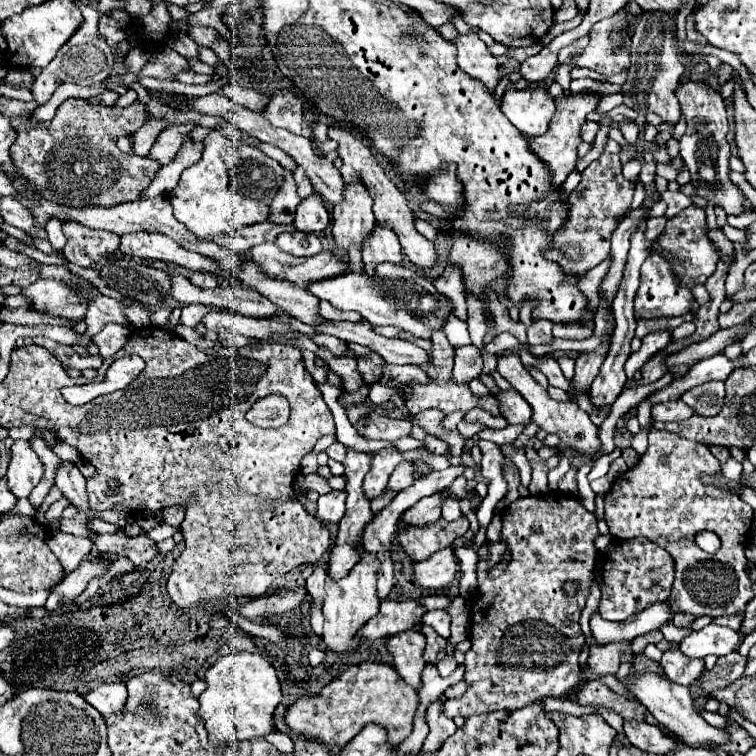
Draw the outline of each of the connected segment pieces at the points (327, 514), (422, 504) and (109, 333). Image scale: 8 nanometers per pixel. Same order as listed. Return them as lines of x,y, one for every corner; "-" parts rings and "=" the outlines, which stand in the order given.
331,491
317,499
317,519
325,525
339,523
345,513
345,491
=
435,493
431,497
425,497
417,501
413,507
409,507
401,519
399,525
429,525
441,517
441,497
443,493
=
107,323
107,325
93,337
93,341
99,345
99,355
101,355
101,357
109,357
109,355
113,355
117,349
121,349
121,345
125,343
125,337
129,337
129,331
127,331
123,325

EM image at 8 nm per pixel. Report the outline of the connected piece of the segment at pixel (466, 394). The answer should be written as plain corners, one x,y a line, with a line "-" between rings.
433,381
429,385
413,385
413,395
405,401
409,413
417,415
427,409
439,409
443,413
461,411
467,413
469,409
483,409
491,415
501,415
499,401
493,395
473,395
467,385
453,385
449,381

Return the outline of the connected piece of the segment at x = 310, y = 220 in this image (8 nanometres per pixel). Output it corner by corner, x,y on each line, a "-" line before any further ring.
313,193
305,201
297,205
295,211
295,229
305,231
305,233
321,233
329,225
329,213
323,205
323,199

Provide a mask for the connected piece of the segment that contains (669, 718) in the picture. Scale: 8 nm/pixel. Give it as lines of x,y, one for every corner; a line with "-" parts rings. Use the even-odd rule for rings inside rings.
655,673
651,675
635,675
635,685
629,687
631,695
643,703
651,715
663,725
669,729
669,733
673,733
683,745
689,745
689,747
705,747
705,749
715,749
715,747
721,747
725,743
729,743
729,733
725,729
719,729
719,727
713,727
709,725
695,709
693,709
693,699
689,695
689,689
683,687
683,685
673,685
673,681
667,681
665,677
659,677

